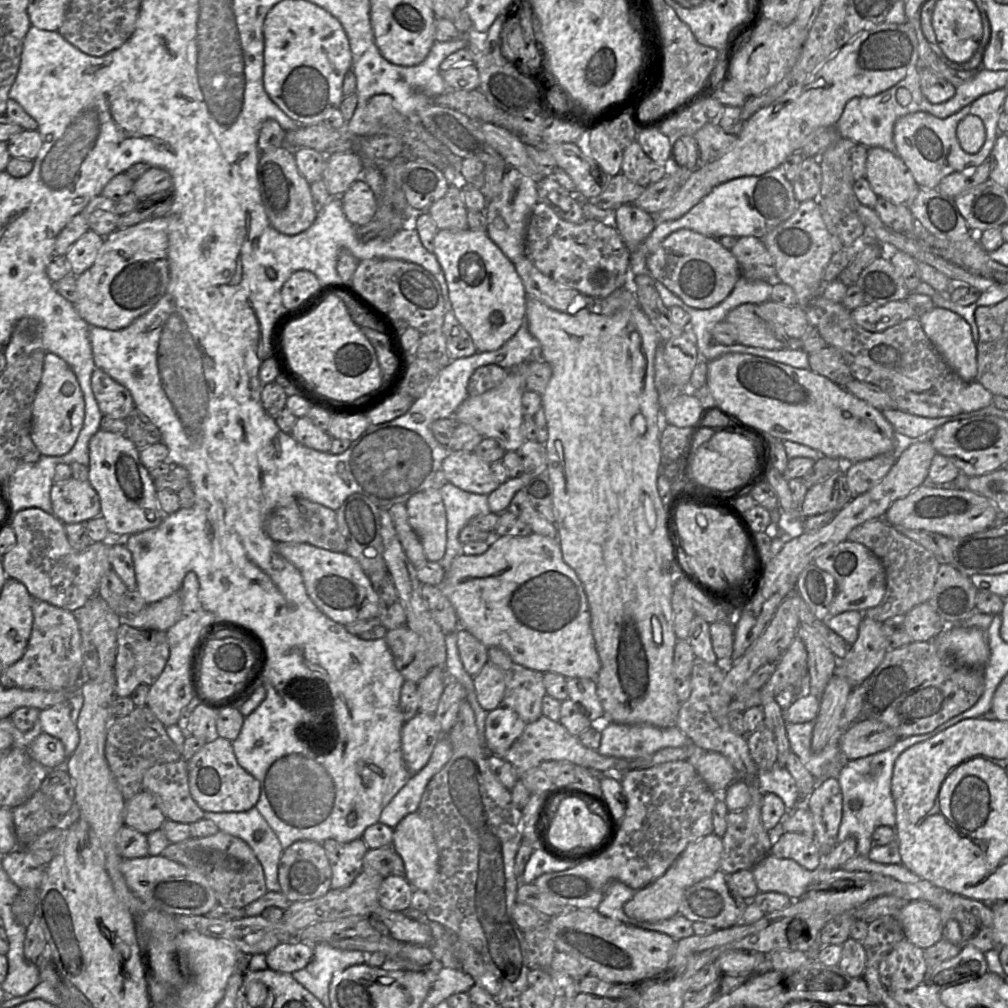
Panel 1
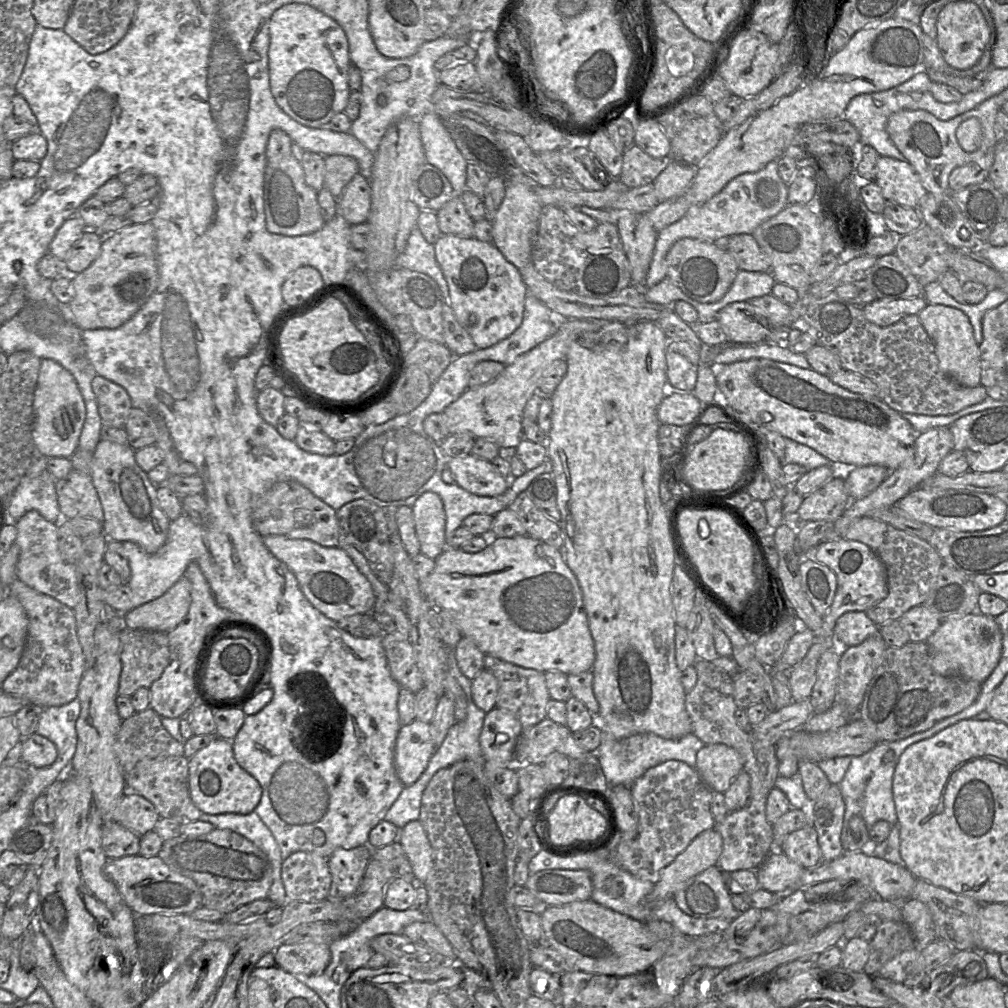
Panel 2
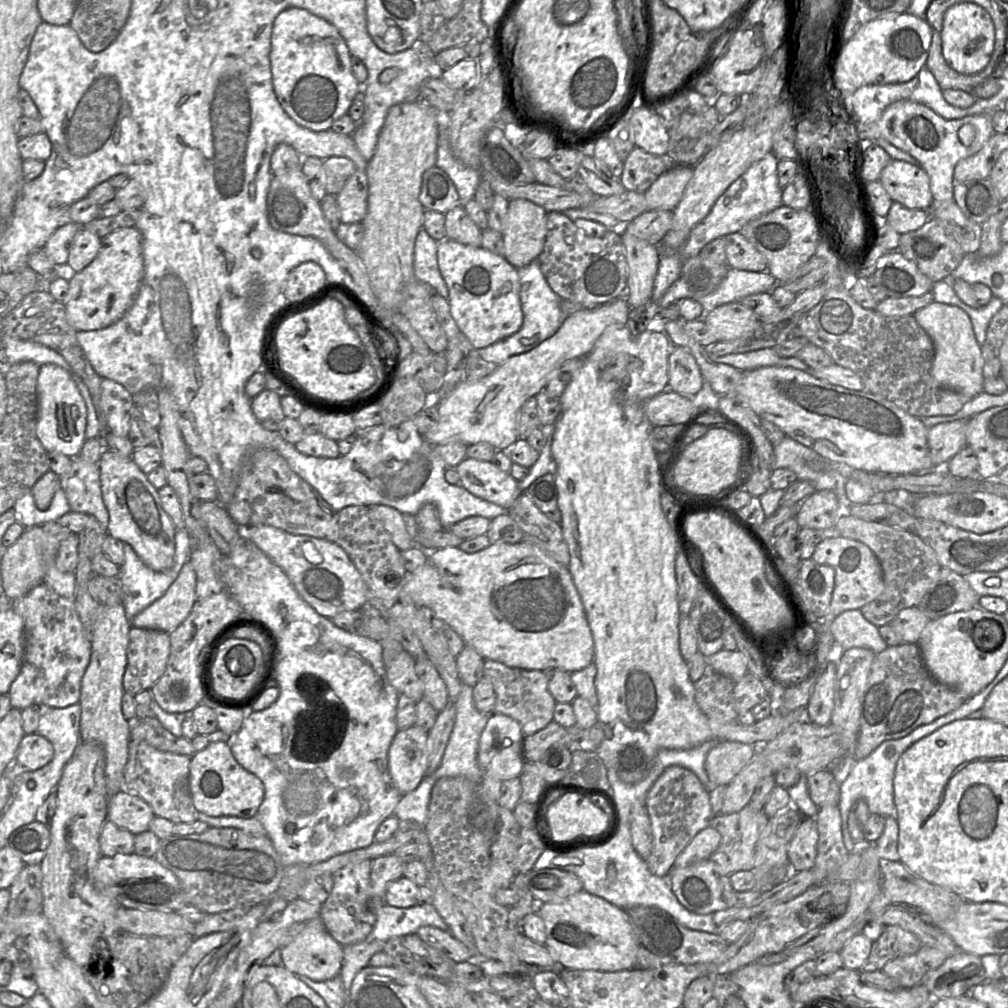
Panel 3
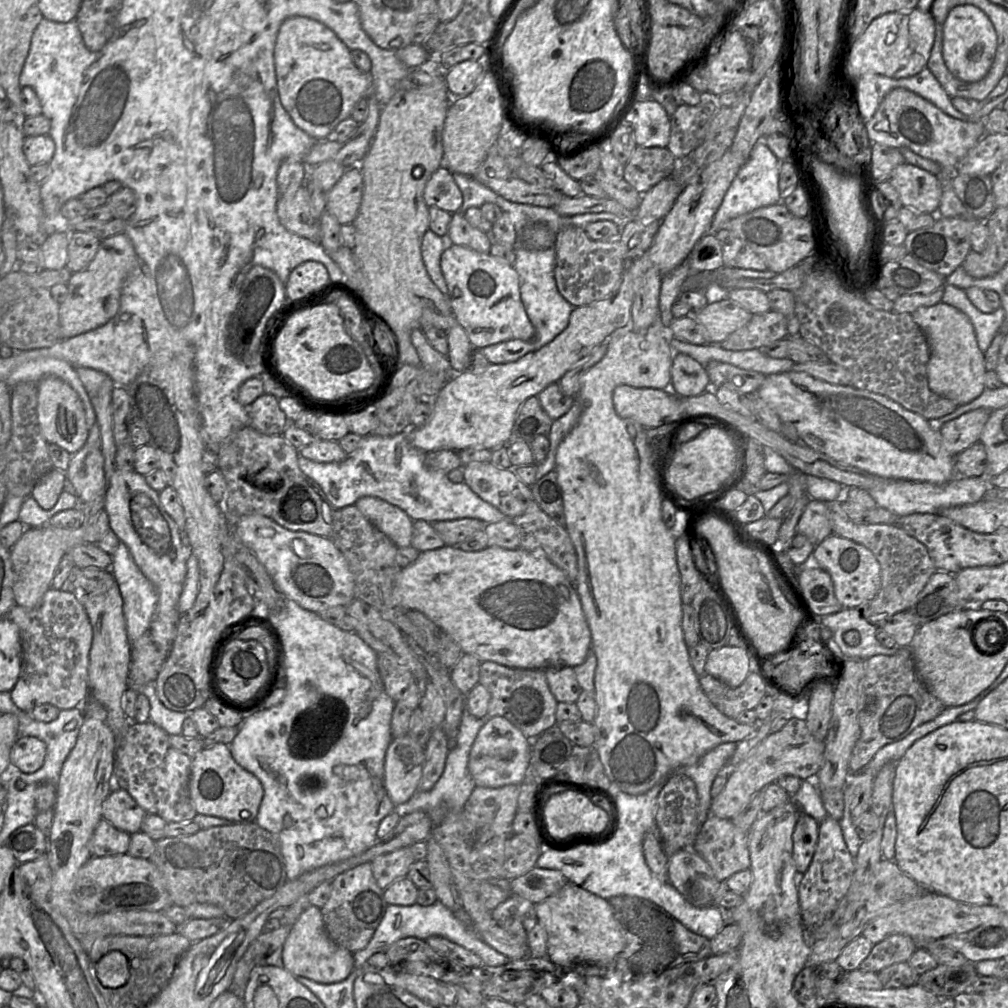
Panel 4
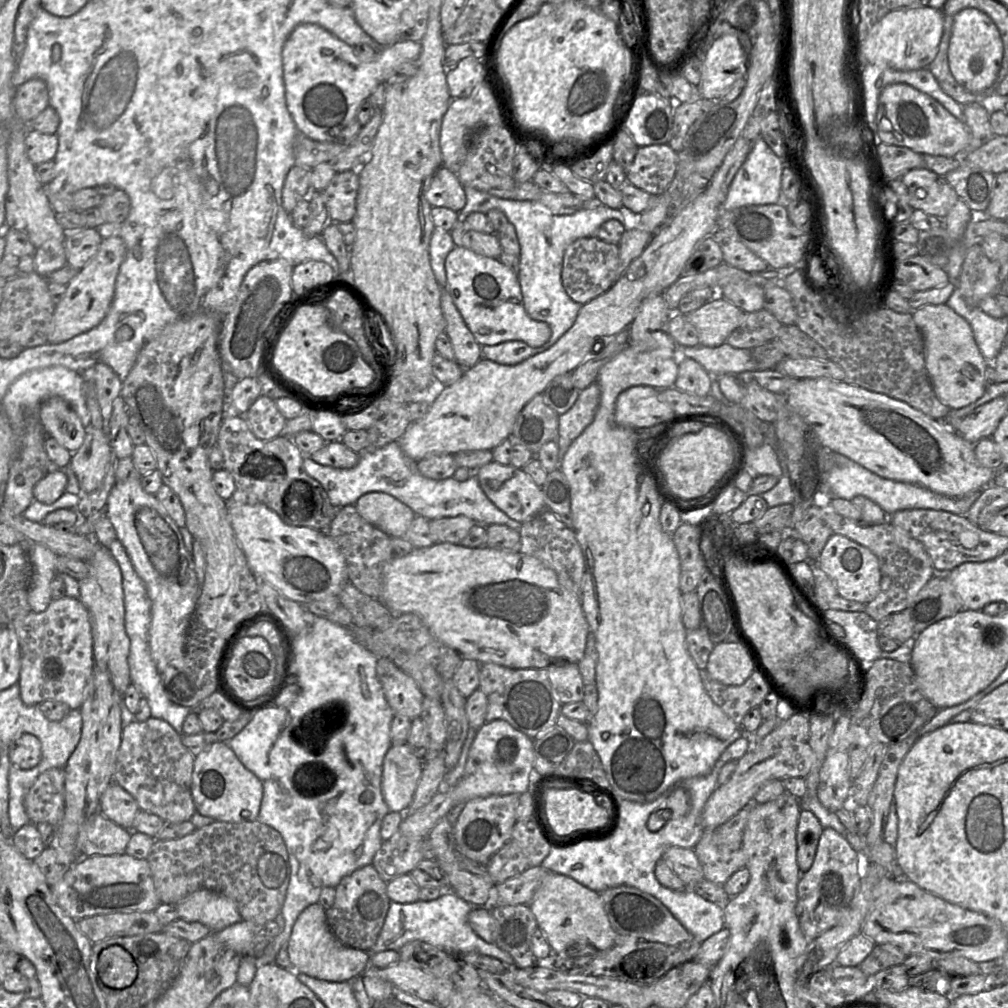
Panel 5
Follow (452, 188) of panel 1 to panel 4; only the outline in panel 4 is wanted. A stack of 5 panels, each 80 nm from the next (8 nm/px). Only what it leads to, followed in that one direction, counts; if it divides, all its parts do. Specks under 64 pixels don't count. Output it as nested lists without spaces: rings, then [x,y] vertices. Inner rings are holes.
[[[460,212],[452,214],[447,231],[448,239],[481,253],[489,253],[492,244],[490,232],[485,233],[473,227]]]

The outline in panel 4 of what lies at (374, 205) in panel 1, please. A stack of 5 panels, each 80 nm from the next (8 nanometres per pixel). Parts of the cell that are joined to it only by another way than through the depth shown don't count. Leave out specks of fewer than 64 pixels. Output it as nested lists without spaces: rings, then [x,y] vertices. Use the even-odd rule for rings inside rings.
[[[359,166],[347,168],[327,192],[327,210],[340,225],[351,224],[358,214],[362,193],[363,179]]]

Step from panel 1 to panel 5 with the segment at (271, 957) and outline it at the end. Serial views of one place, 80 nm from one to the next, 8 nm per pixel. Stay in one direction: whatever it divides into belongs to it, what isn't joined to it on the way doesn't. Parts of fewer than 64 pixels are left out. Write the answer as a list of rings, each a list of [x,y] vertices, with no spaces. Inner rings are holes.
[[[318,903],[306,907],[295,921],[288,940],[288,955],[293,967],[310,977],[330,982],[355,979],[370,967],[371,954],[340,943],[326,919],[326,910]]]

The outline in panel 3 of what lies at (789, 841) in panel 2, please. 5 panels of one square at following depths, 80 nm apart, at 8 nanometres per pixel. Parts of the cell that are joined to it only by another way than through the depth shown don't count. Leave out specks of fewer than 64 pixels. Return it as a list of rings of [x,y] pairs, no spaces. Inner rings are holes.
[[[803,817],[788,845],[788,859],[792,872],[809,870],[817,855],[818,831],[814,818]]]

